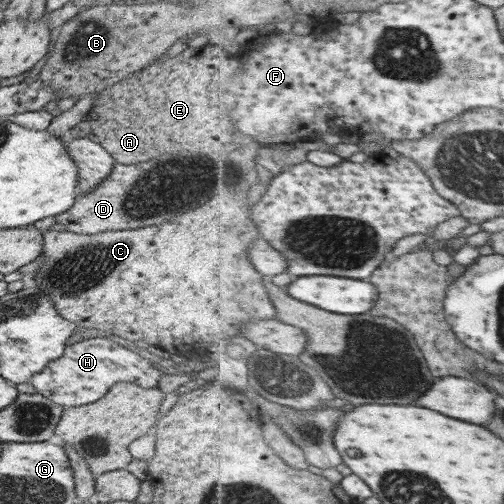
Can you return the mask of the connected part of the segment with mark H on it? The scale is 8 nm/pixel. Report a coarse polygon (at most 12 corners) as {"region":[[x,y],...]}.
{"region":[[106,334],[65,345],[30,377],[63,408],[163,372]]}

